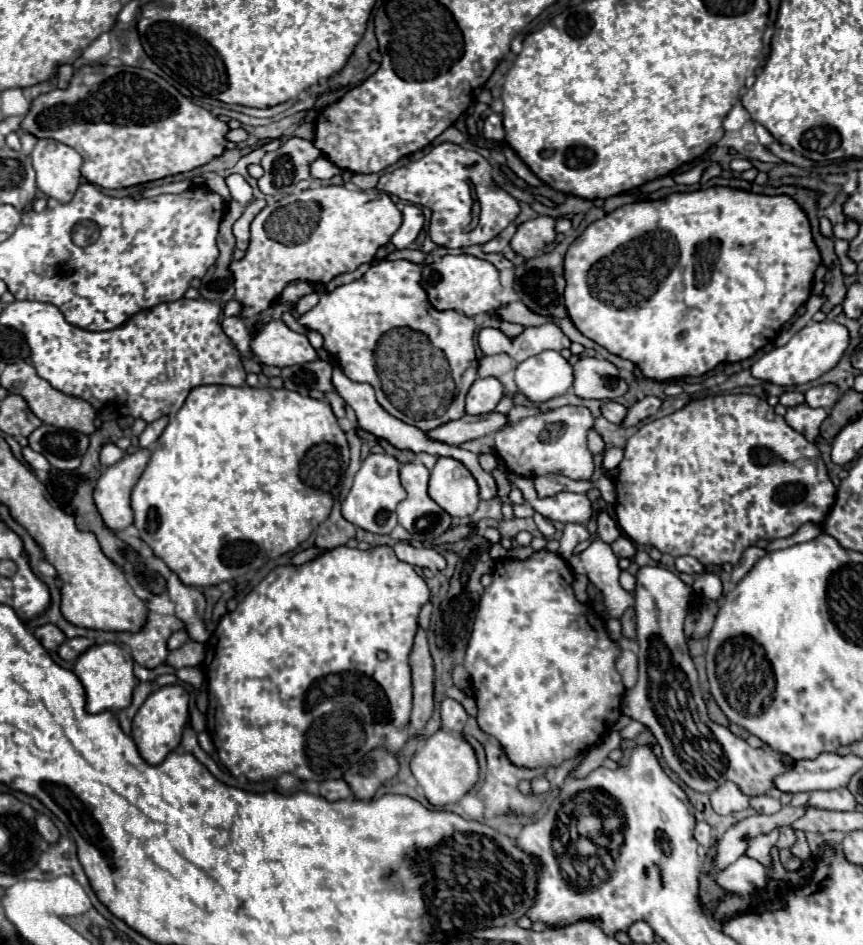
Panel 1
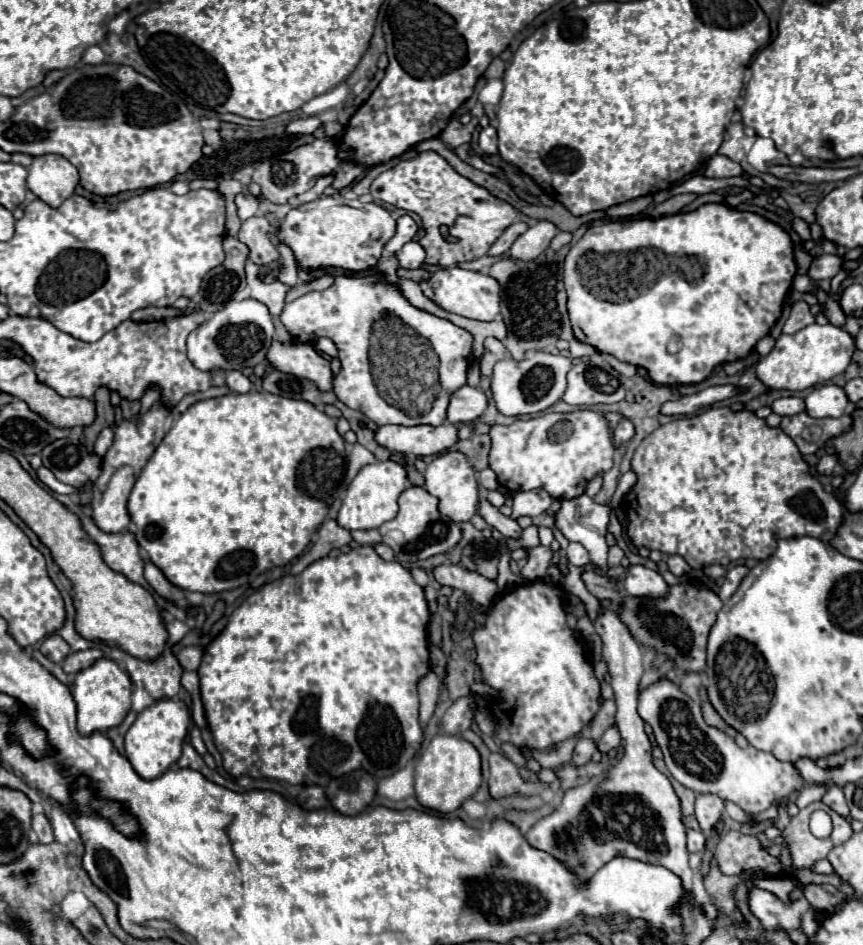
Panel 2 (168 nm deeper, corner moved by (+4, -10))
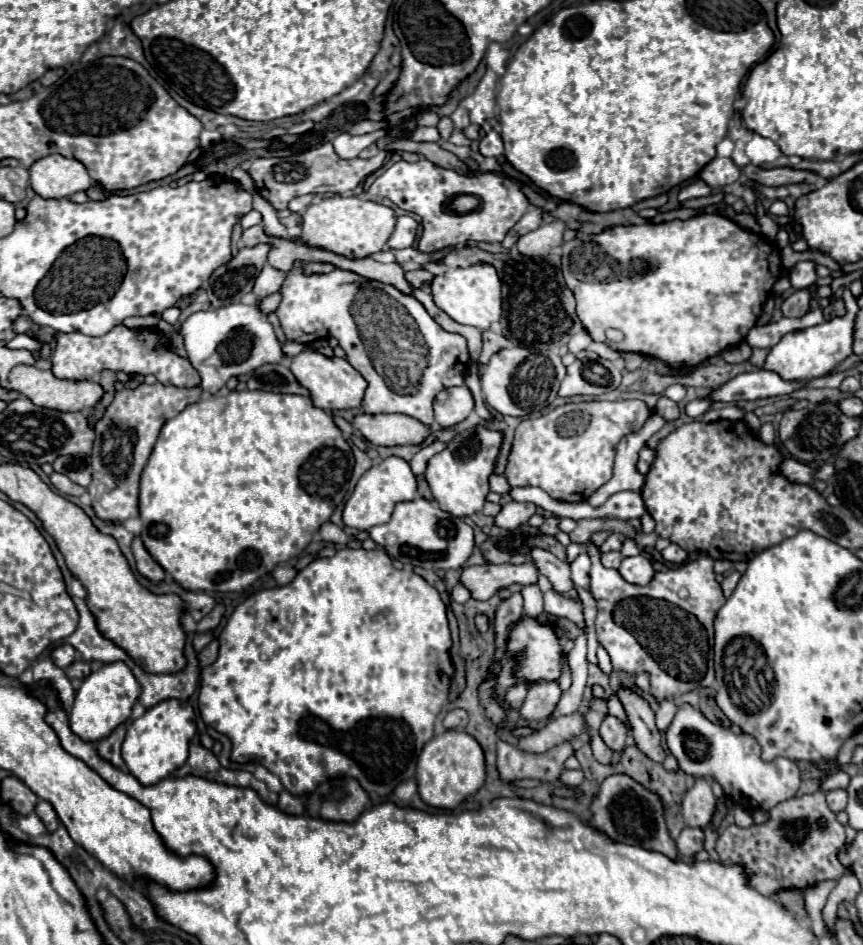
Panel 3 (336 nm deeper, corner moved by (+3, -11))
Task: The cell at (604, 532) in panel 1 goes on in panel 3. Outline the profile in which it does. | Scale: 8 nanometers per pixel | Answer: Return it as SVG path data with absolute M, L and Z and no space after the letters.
M610 534L608 540L600 546L600 552L610 552L610 550L618 550L624 542L624 534Z

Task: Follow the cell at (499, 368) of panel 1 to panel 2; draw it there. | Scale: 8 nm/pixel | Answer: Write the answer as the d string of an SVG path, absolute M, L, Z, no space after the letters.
M489 337L487 343L485 343L485 355L483 355L483 359L481 359L481 375L491 377L491 371L493 371L493 367L495 367L495 363L497 363L499 359L505 359L505 353L507 353L507 351L505 351L505 345L503 345L501 341Z

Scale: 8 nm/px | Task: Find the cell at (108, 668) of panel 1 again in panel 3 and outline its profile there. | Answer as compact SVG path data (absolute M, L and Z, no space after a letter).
M124 662L104 664L100 670L84 678L82 688L76 692L74 706L70 710L70 728L84 742L98 742L106 738L116 726L124 724L132 716L132 706L138 702L140 684Z

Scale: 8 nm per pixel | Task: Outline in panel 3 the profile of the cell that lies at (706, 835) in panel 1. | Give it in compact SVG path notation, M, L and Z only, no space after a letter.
M684 828L676 840L678 856L682 858L692 858L698 850L704 846L704 832L700 828Z

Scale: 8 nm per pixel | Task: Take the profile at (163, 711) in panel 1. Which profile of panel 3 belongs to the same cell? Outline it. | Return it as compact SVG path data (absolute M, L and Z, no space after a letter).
M164 700L154 708L148 708L144 716L132 720L126 738L122 742L122 758L128 772L144 786L152 786L168 778L188 758L188 744L196 732L196 714L188 702Z

